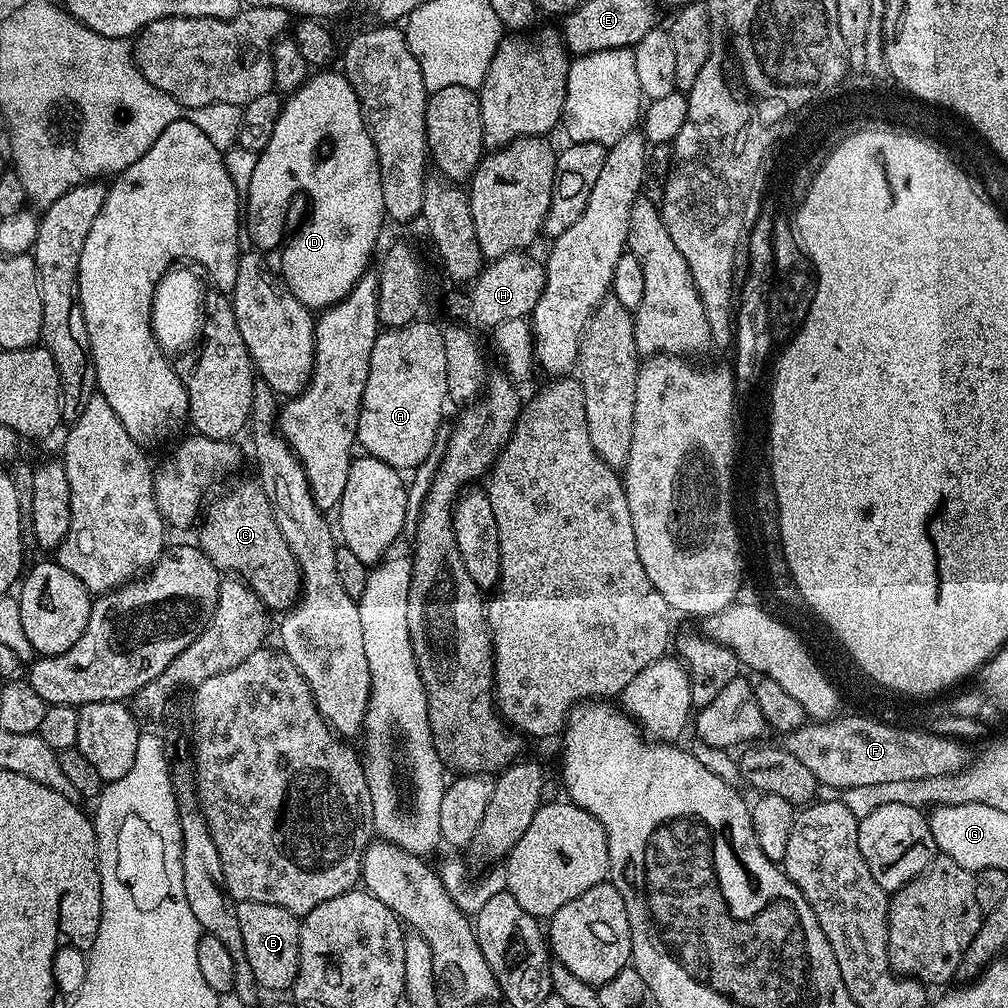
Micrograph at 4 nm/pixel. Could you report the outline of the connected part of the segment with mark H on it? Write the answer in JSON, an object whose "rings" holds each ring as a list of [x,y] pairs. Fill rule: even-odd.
{"rings":[[[511,252],[502,259],[487,263],[479,278],[473,281],[468,290],[471,292],[456,290],[449,298],[448,312],[454,317],[451,319],[470,328],[492,330],[508,320],[531,315],[545,288],[545,270],[541,261],[538,262],[530,255],[532,254],[528,252]]]}

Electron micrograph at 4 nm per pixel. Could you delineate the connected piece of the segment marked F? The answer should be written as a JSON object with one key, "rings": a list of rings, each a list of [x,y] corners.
{"rings":[[[865,714],[855,715],[844,717],[841,715],[839,718],[833,718],[827,722],[806,722],[798,730],[789,732],[783,737],[783,748],[790,754],[794,754],[794,758],[798,758],[798,762],[802,762],[802,766],[808,767],[810,774],[814,774],[817,785],[841,790],[856,786],[877,785],[882,782],[950,775],[965,767],[965,745],[959,739],[933,735],[929,731],[917,730],[915,727],[885,724],[880,719]]]}

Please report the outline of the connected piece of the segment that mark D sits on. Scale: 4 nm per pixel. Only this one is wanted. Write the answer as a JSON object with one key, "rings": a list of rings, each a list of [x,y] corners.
{"rings":[[[324,70],[313,75],[301,88],[291,93],[283,101],[283,108],[274,128],[273,137],[270,138],[270,144],[266,146],[264,152],[255,157],[246,193],[247,235],[248,232],[252,235],[253,242],[257,244],[253,245],[257,249],[263,250],[265,253],[277,252],[280,255],[280,264],[278,263],[279,275],[294,294],[294,298],[298,298],[298,302],[302,302],[306,307],[313,310],[330,308],[350,294],[352,287],[364,277],[365,272],[369,271],[371,264],[368,263],[372,260],[372,251],[376,248],[376,239],[380,236],[380,227],[386,224],[378,154],[376,153],[372,136],[368,132],[368,125],[364,119],[364,110],[358,102],[358,94],[354,94],[354,90],[346,77],[339,71],[332,71]]]}

